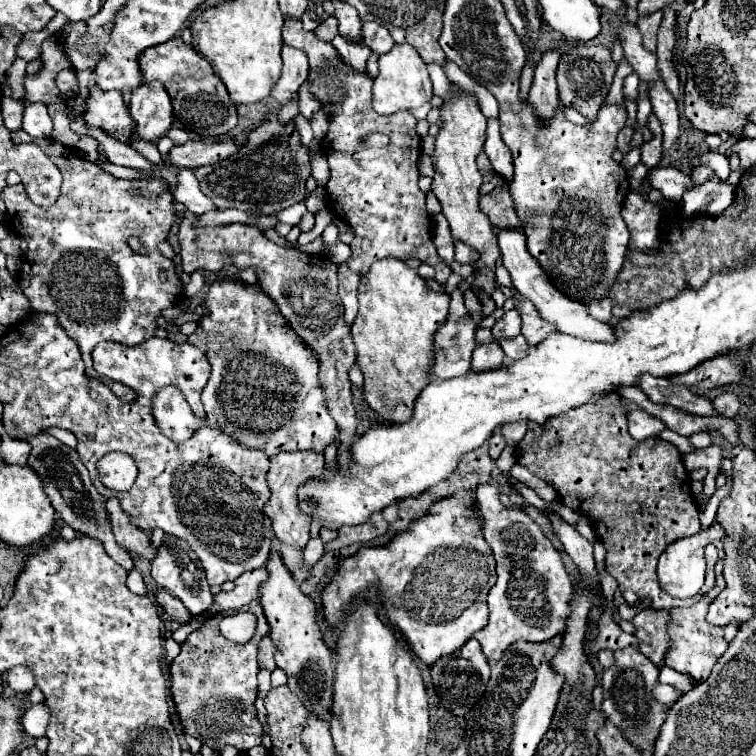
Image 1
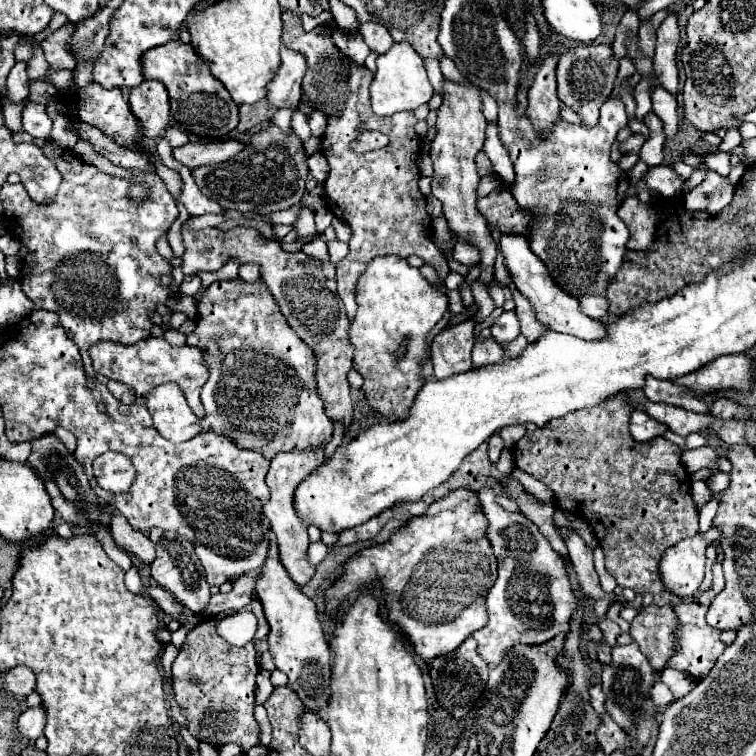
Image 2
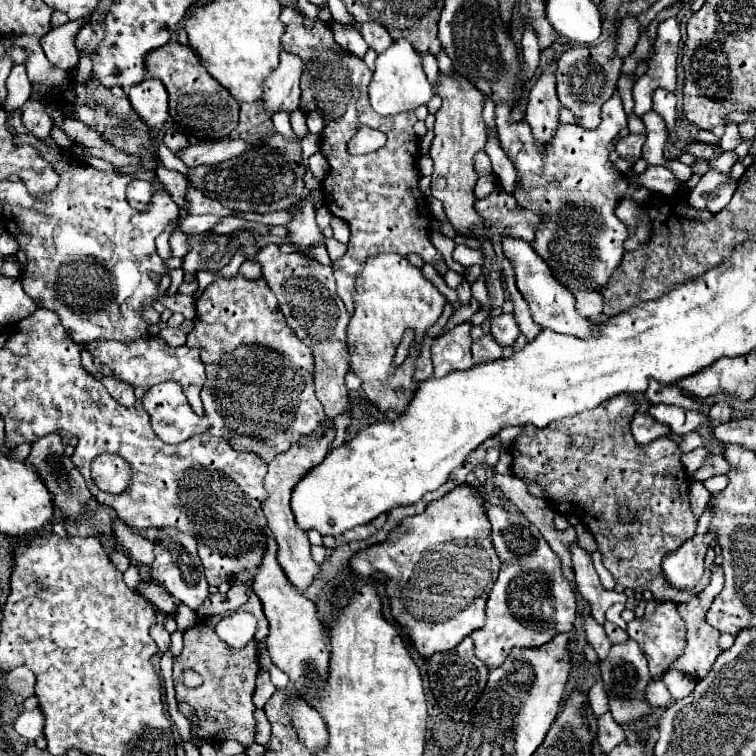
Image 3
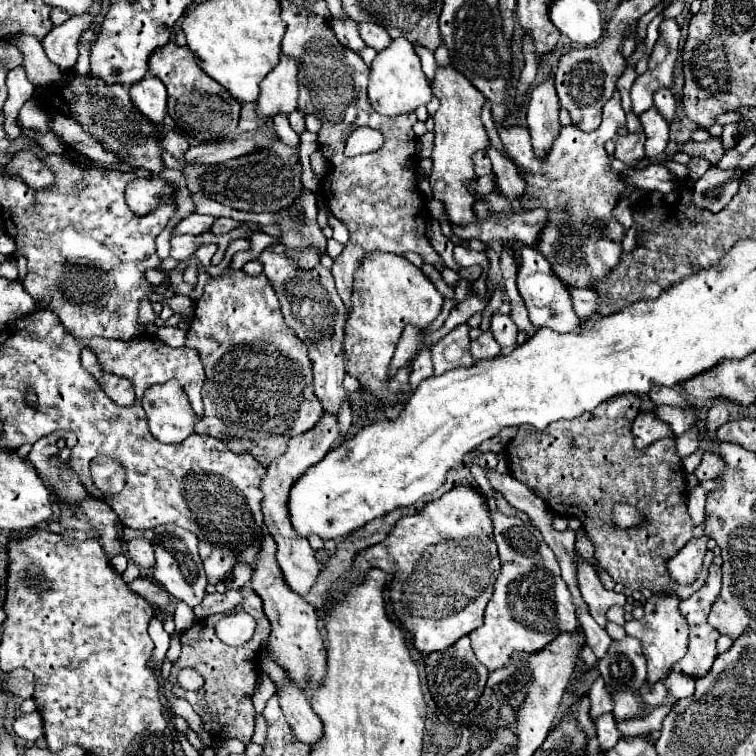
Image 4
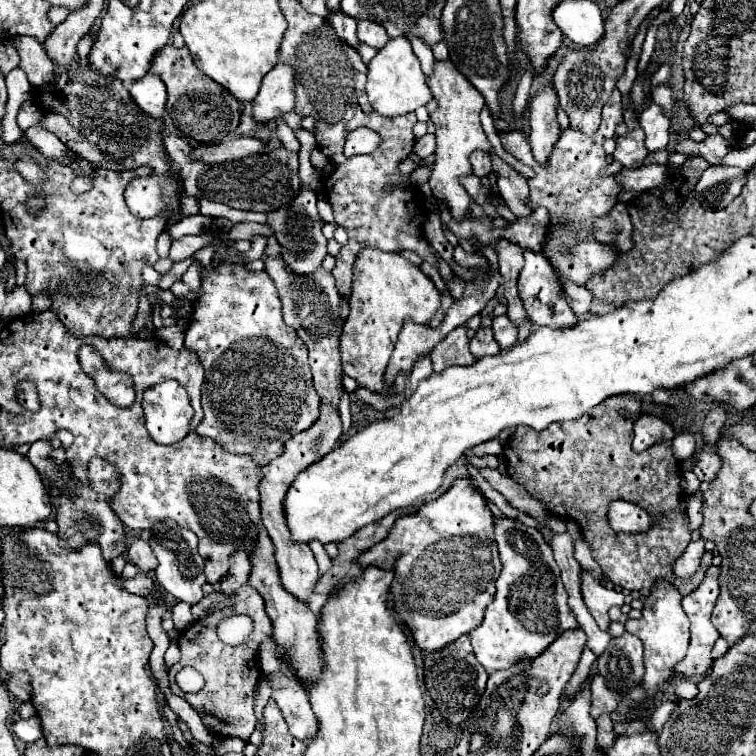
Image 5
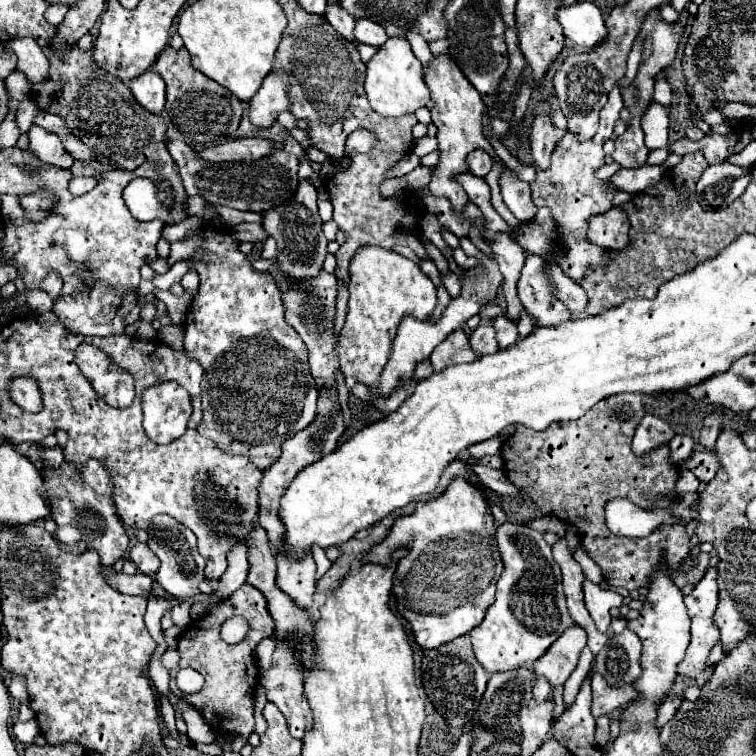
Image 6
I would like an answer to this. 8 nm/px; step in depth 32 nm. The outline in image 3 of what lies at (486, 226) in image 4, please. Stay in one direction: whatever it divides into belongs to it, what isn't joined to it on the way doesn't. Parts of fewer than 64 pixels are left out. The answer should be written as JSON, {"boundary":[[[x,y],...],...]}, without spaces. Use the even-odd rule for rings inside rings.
{"boundary":[[[496,188],[490,196],[476,202],[476,210],[484,218],[486,224],[486,236],[494,238],[496,250],[500,252],[500,240],[504,236],[524,238],[526,242],[532,242],[534,228],[540,222],[538,210],[522,210],[514,196]]]}

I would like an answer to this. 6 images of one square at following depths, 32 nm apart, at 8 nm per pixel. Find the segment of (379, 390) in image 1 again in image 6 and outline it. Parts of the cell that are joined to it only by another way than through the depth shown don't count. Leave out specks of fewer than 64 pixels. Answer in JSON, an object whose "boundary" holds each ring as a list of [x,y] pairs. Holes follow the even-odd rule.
{"boundary":[[[362,246],[350,264],[348,292],[348,316],[338,338],[340,370],[344,376],[352,376],[368,388],[378,388],[382,370],[392,352],[398,322],[404,316],[428,320],[438,304],[436,286],[418,264],[398,252],[380,246]]]}

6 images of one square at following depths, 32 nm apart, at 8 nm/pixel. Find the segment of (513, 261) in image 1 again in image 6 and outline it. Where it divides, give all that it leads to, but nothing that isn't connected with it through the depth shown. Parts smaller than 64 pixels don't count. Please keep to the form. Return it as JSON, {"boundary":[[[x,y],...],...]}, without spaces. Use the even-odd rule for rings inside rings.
{"boundary":[[[526,254],[526,264],[518,280],[518,296],[538,326],[558,326],[560,322],[574,320],[564,302],[554,296],[548,264],[542,256]]]}

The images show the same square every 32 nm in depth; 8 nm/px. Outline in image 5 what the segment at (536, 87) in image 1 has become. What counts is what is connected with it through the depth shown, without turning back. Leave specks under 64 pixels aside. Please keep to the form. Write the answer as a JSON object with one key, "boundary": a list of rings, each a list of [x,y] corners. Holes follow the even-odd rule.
{"boundary":[[[552,84],[542,86],[532,96],[528,106],[528,120],[530,120],[528,140],[532,146],[532,154],[540,164],[548,162],[552,146],[558,140],[558,134],[562,133],[556,122],[556,110],[558,110],[558,98]]]}

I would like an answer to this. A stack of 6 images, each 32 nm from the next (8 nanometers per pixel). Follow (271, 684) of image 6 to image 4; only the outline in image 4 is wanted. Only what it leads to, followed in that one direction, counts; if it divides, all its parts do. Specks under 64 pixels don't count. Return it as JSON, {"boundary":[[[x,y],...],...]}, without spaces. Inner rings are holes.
{"boundary":[[[294,684],[276,686],[276,694],[280,696],[280,706],[296,738],[308,746],[320,742],[320,738],[324,736],[324,724],[320,722],[320,716],[312,710],[306,694]]]}

